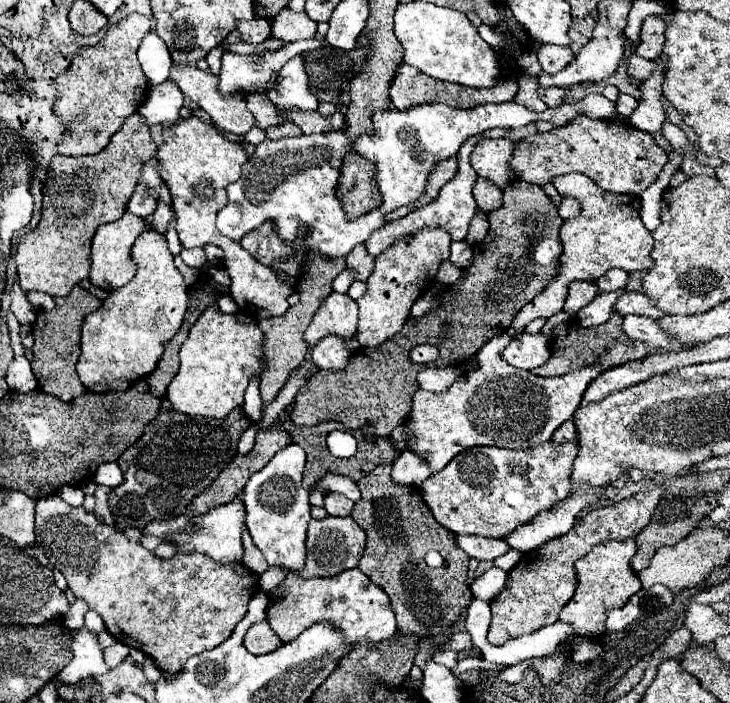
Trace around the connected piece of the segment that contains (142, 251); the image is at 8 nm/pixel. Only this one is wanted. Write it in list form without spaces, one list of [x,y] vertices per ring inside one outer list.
[[[146,231],[144,235],[140,235],[136,239],[136,243],[132,247],[132,259],[138,263],[138,271],[134,275],[134,279],[126,287],[112,291],[110,297],[104,301],[104,305],[84,319],[82,345],[80,345],[82,355],[78,359],[76,371],[78,371],[78,377],[84,383],[84,387],[94,393],[124,391],[134,381],[150,375],[164,355],[164,345],[178,333],[184,313],[186,313],[188,287],[184,285],[182,275],[174,267],[174,257],[168,251],[166,237],[156,231]]]

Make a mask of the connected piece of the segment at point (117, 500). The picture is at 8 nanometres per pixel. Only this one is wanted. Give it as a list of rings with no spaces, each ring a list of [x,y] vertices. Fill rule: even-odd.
[[[164,397],[156,419],[144,427],[144,435],[116,461],[124,473],[124,483],[110,493],[110,509],[116,519],[116,529],[144,529],[152,519],[182,515],[190,501],[200,495],[234,459],[238,453],[238,439],[250,425],[252,421],[242,405],[226,419],[200,419],[176,413]]]

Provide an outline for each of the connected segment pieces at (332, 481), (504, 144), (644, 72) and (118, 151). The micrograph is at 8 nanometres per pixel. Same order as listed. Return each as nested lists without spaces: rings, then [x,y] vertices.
[[[326,475],[326,491],[346,495],[354,503],[360,499],[358,485],[350,477],[342,477],[342,475]]]
[[[504,137],[502,139],[480,139],[480,143],[476,143],[470,155],[470,163],[480,177],[490,179],[500,189],[504,189],[510,185],[508,161],[512,157],[512,149],[514,149],[514,143]]]
[[[634,53],[628,57],[628,75],[632,75],[636,81],[644,81],[654,69],[656,69],[654,61],[642,59],[642,57],[634,55]]]
[[[130,115],[122,129],[96,155],[64,157],[54,155],[42,187],[42,219],[34,231],[24,233],[14,251],[18,283],[24,293],[42,291],[48,295],[70,295],[72,287],[90,275],[90,241],[104,223],[120,219],[142,173],[142,165],[156,155],[150,125],[142,115]]]

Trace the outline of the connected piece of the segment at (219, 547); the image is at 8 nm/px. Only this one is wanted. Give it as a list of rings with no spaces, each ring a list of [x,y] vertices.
[[[236,497],[234,501],[230,501],[228,505],[216,507],[212,511],[208,511],[206,515],[200,517],[192,517],[192,521],[196,523],[198,531],[194,533],[174,533],[174,535],[166,535],[166,539],[174,541],[176,545],[180,545],[180,553],[192,553],[192,551],[200,551],[210,555],[214,561],[220,563],[242,563],[242,531],[246,529],[246,511],[244,511],[244,503],[240,497]]]

